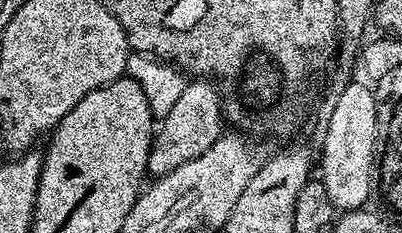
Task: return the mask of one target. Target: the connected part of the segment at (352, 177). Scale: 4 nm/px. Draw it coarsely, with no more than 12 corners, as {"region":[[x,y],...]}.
{"region":[[350,82],[328,123],[320,181],[361,210],[376,178],[374,90]]}

